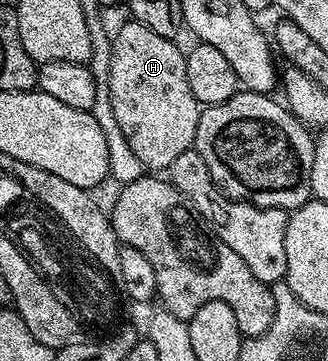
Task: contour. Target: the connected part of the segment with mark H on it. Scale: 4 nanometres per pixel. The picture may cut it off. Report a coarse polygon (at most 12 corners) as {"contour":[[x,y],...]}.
{"contour":[[111,36],[114,121],[152,173],[193,150],[202,104],[179,42]]}

